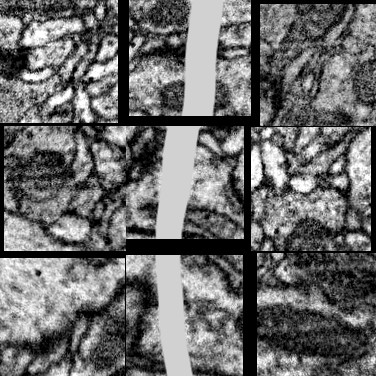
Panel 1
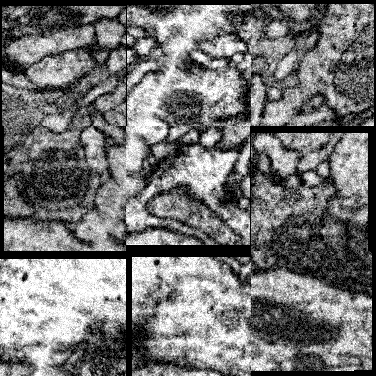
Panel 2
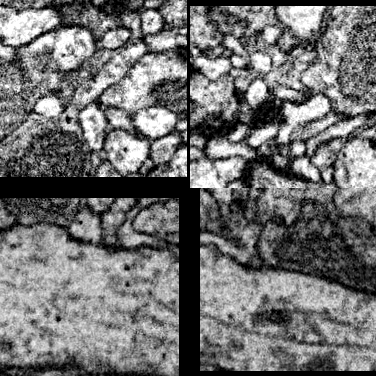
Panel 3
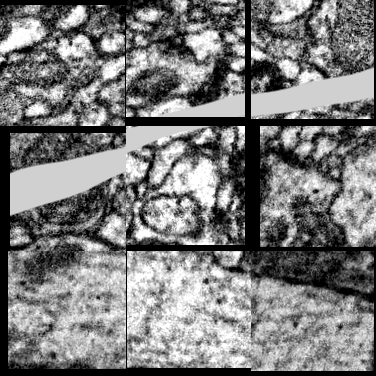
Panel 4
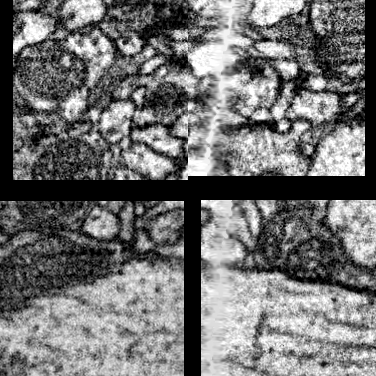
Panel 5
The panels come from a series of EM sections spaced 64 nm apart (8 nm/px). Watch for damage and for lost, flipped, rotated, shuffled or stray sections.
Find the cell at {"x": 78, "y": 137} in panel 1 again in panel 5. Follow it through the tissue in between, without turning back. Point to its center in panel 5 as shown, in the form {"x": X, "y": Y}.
{"x": 116, "y": 122}

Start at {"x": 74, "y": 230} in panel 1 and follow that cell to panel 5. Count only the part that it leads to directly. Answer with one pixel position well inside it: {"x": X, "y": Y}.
{"x": 101, "y": 224}

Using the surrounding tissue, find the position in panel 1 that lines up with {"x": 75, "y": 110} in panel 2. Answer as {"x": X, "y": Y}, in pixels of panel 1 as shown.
{"x": 62, "y": 98}

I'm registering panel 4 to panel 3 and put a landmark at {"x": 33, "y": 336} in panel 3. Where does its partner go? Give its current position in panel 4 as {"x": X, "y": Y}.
{"x": 52, "y": 328}

